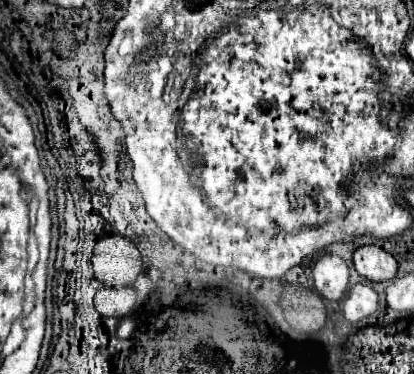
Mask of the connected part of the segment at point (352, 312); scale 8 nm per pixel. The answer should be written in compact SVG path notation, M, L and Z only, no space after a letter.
M354 285L342 301L342 313L350 323L368 319L366 313L376 313L380 307L378 293L370 285Z

